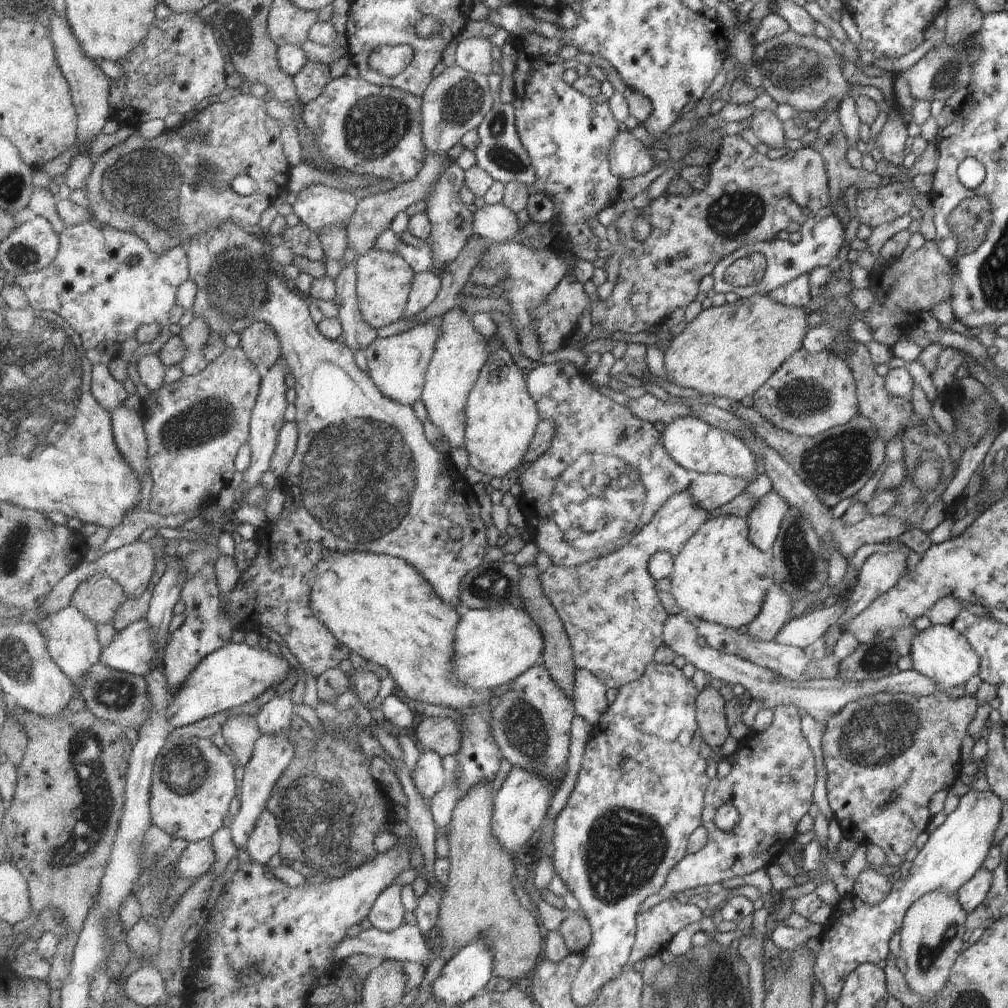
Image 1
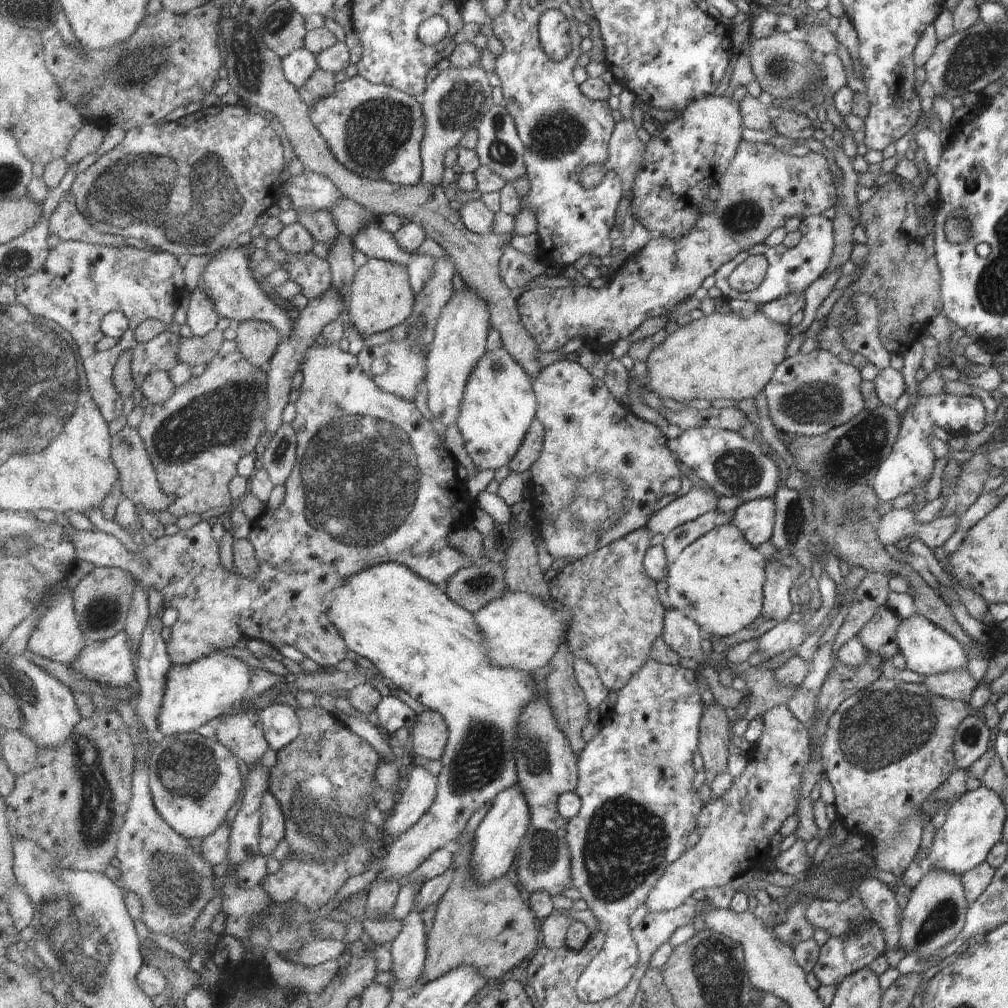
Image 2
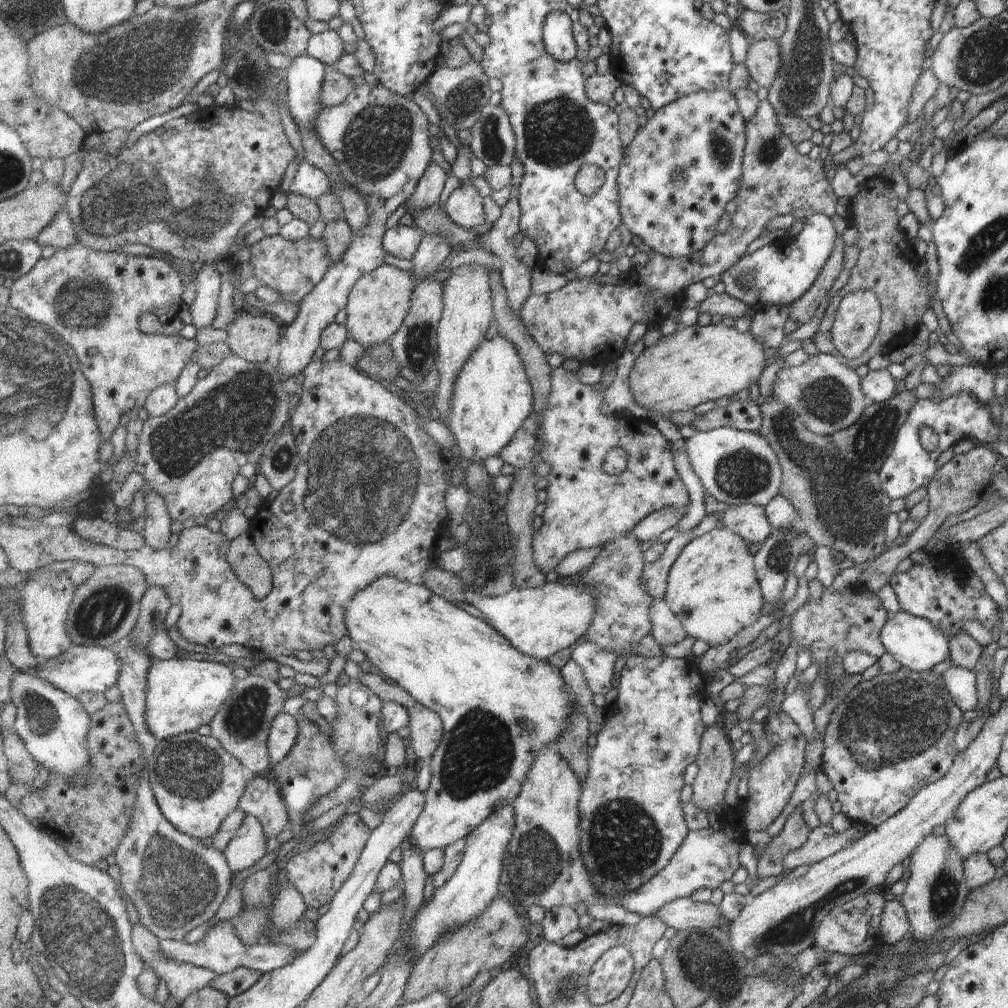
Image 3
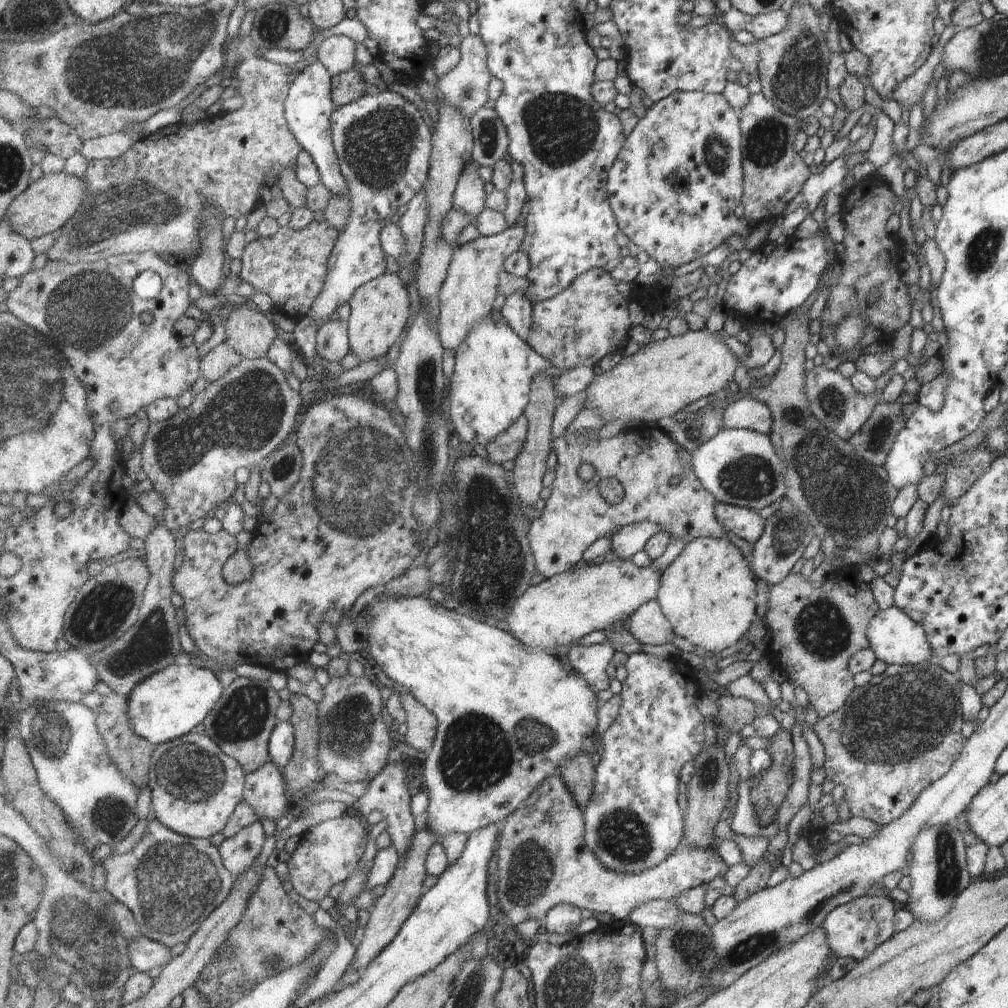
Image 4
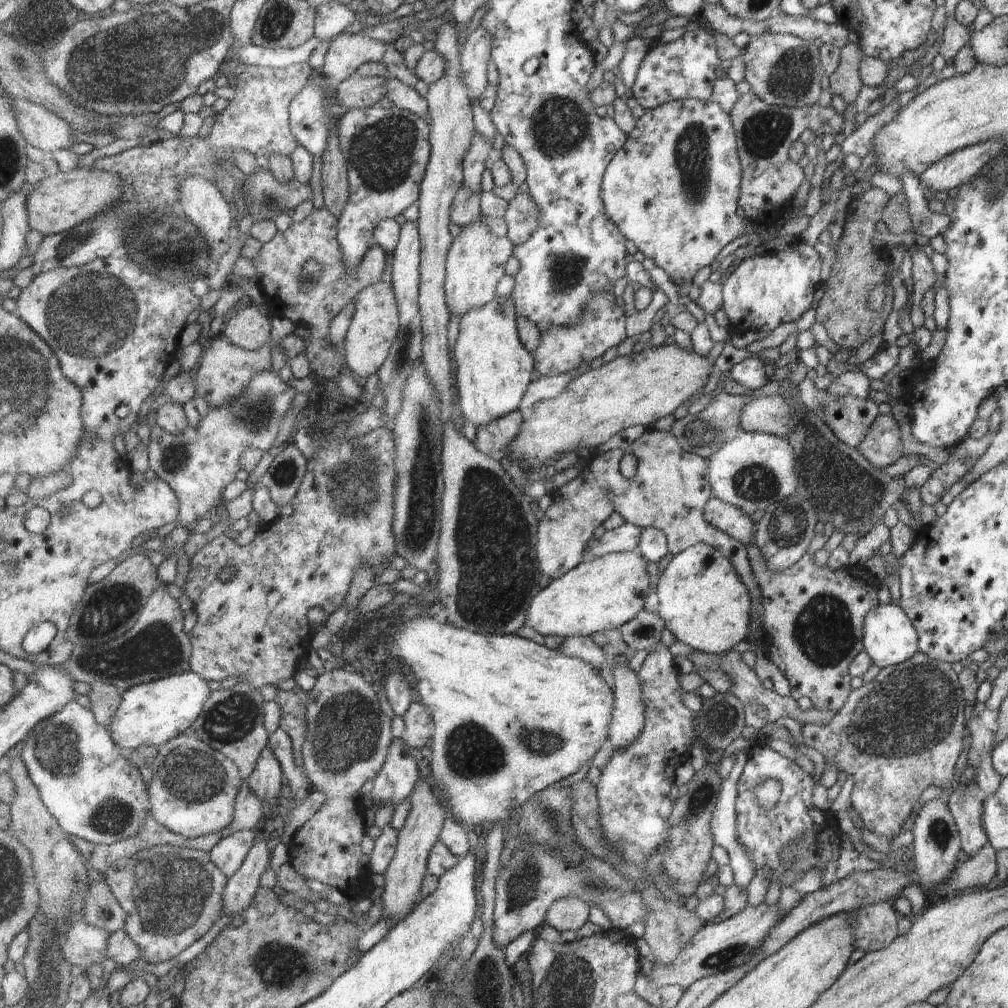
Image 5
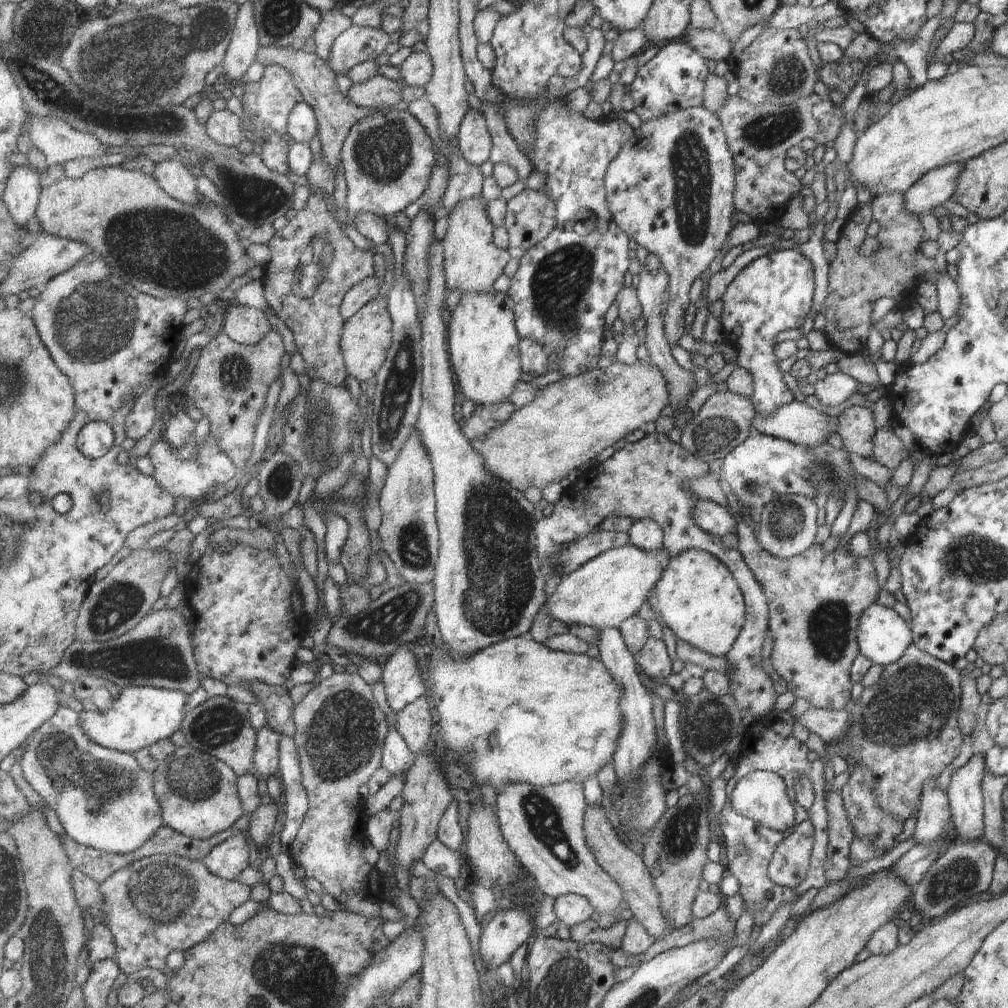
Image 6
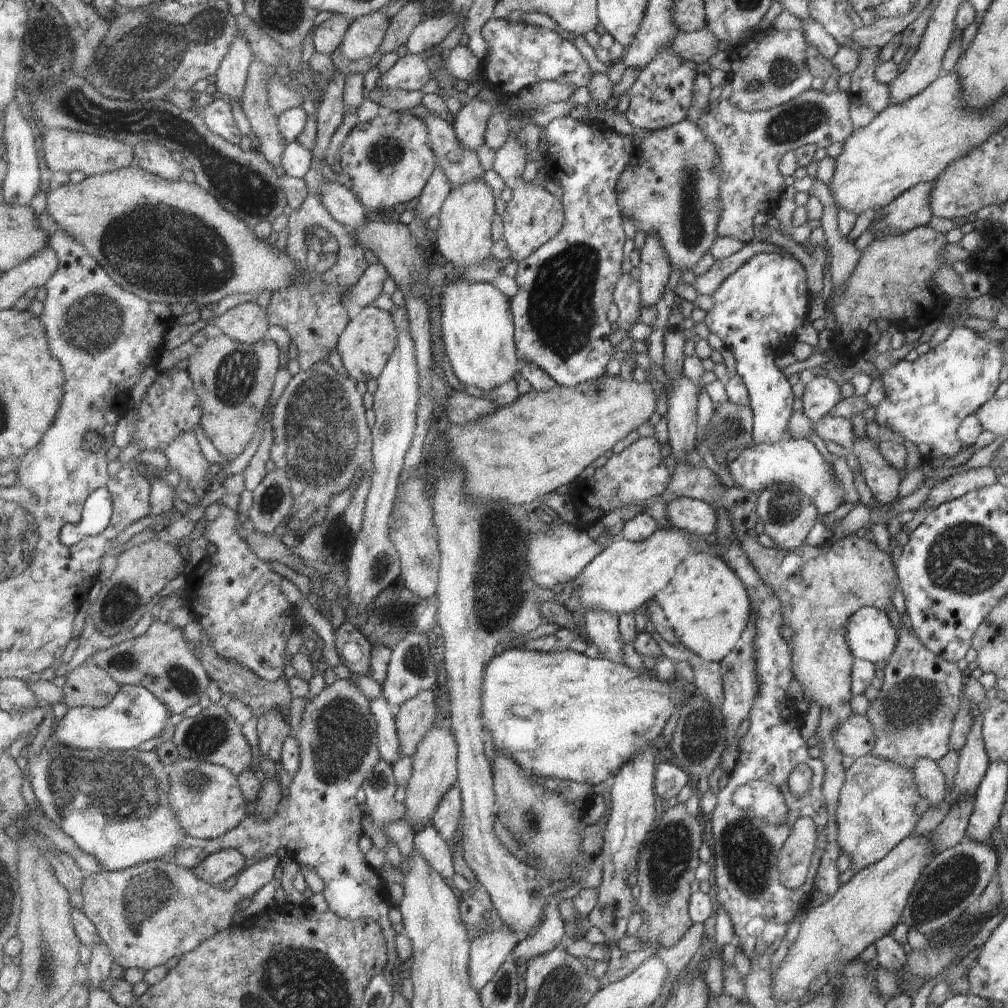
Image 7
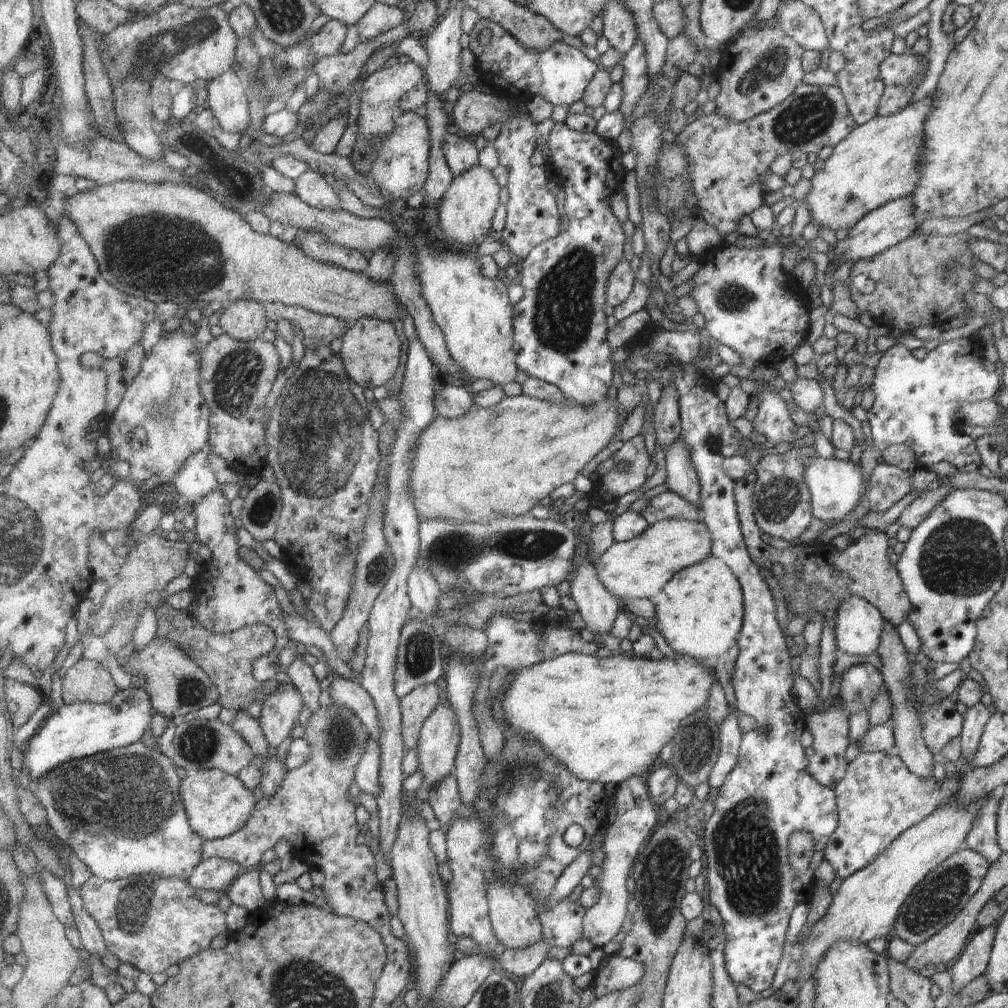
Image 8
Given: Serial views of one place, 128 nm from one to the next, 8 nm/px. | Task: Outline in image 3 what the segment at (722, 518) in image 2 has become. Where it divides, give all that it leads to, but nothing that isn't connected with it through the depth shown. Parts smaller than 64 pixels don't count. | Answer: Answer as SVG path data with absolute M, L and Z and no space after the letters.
M690 530L679 533L667 545L665 554L652 563L647 563L644 568L643 578L645 590L653 599L663 599L668 591L668 574L671 567L677 562L683 549L693 540Z

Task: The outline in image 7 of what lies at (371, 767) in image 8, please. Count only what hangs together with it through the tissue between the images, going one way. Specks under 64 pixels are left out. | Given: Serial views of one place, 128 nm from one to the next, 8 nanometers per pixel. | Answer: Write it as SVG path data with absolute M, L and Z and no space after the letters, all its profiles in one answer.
M382 757L373 770L368 772L368 778L362 784L373 825L383 832L391 821L406 818L406 801L395 801L397 787L393 766Z

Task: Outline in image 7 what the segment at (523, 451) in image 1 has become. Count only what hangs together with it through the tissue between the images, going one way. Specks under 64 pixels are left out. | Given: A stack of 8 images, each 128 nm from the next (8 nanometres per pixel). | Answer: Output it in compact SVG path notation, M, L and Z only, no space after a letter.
M465 277L447 283L439 295L441 338L448 360L461 383L490 393L512 381L521 361L516 345L512 299L493 282L469 282Z

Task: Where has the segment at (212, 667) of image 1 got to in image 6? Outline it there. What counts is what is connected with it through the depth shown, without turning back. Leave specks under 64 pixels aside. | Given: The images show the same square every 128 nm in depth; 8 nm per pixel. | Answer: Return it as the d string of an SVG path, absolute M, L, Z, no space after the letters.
M127 687L122 689L114 707L107 712L81 711L84 731L92 741L108 749L132 753L139 748L149 748L159 740L171 738L184 723L185 704L189 695L157 687Z

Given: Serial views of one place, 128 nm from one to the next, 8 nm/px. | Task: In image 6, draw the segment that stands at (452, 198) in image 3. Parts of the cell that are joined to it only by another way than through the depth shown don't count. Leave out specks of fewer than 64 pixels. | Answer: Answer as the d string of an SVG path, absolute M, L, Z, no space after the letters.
M474 109L467 111L460 126L458 147L471 164L481 166L483 162L490 160L493 141L481 112Z

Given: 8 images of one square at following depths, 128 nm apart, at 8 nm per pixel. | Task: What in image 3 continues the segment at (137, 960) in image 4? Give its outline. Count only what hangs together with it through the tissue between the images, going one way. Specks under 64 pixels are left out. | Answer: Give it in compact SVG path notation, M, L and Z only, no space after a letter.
M231 921L219 922L199 942L193 945L186 944L184 941L162 939L160 947L162 953L166 954L169 960L203 967L216 972L218 975L231 972L231 970L235 970L239 966L260 970L263 974L268 973L272 970L286 967L294 961L295 957L300 957L301 954L287 945L276 945L266 941L259 941L256 945L251 946L243 944L239 936L233 931Z

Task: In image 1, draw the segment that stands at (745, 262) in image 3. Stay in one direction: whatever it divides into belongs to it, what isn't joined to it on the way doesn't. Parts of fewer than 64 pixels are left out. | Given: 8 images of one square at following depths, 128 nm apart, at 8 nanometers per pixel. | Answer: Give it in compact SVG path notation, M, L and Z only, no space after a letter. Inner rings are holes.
M832 214L822 220L815 220L813 217L811 220L804 222L800 227L799 231L802 233L802 239L796 244L791 244L791 242L786 240L774 239L739 248L737 251L731 252L731 254L725 256L710 273L713 277L713 291L721 294L731 292L739 296L739 298L748 299L749 296L768 294L775 288L781 287L783 284L788 284L791 280L797 278L797 276L808 274L811 268L817 268L817 266L830 266L830 263L836 259L839 249L841 248L841 243L844 240L842 236L843 229L840 222ZM752 253L763 254L766 262L765 271L761 280L759 280L757 284L753 284L753 286L742 288L726 284L723 281L723 272L725 272L725 268L727 268L729 264L733 264L735 260Z

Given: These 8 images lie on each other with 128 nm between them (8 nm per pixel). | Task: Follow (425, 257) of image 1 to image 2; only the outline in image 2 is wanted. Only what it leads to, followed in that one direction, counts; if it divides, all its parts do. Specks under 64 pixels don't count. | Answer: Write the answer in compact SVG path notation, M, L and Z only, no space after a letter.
M377 221L368 222L354 236L354 245L371 259L385 259L406 267L412 259L412 255L395 240L394 234L385 232Z

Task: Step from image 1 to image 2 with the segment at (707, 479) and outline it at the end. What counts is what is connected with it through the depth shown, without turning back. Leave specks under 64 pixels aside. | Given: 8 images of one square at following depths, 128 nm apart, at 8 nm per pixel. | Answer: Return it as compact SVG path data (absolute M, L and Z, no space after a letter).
M692 488L687 496L656 512L646 528L652 536L668 535L678 526L694 521L698 516L713 510L718 498L719 496L709 488L708 490Z

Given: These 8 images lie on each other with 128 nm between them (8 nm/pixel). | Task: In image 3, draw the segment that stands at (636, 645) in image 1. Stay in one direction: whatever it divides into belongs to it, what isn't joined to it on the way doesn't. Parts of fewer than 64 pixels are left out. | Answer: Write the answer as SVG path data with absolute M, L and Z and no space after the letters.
M623 536L617 540L611 541L599 552L599 554L597 554L597 558L595 558L591 565L572 579L573 581L578 579L578 585L591 589L594 595L598 596L596 618L592 626L589 627L586 640L593 641L604 651L615 653L616 657L621 656L623 652L628 652L627 656L631 656L631 654L633 654L632 648L636 647L636 644L640 643L644 636L652 632L651 610L652 602L655 599L650 597L644 589L643 572L646 560L644 559L644 553L639 550L640 544L641 542L639 542L636 537L629 536Z

